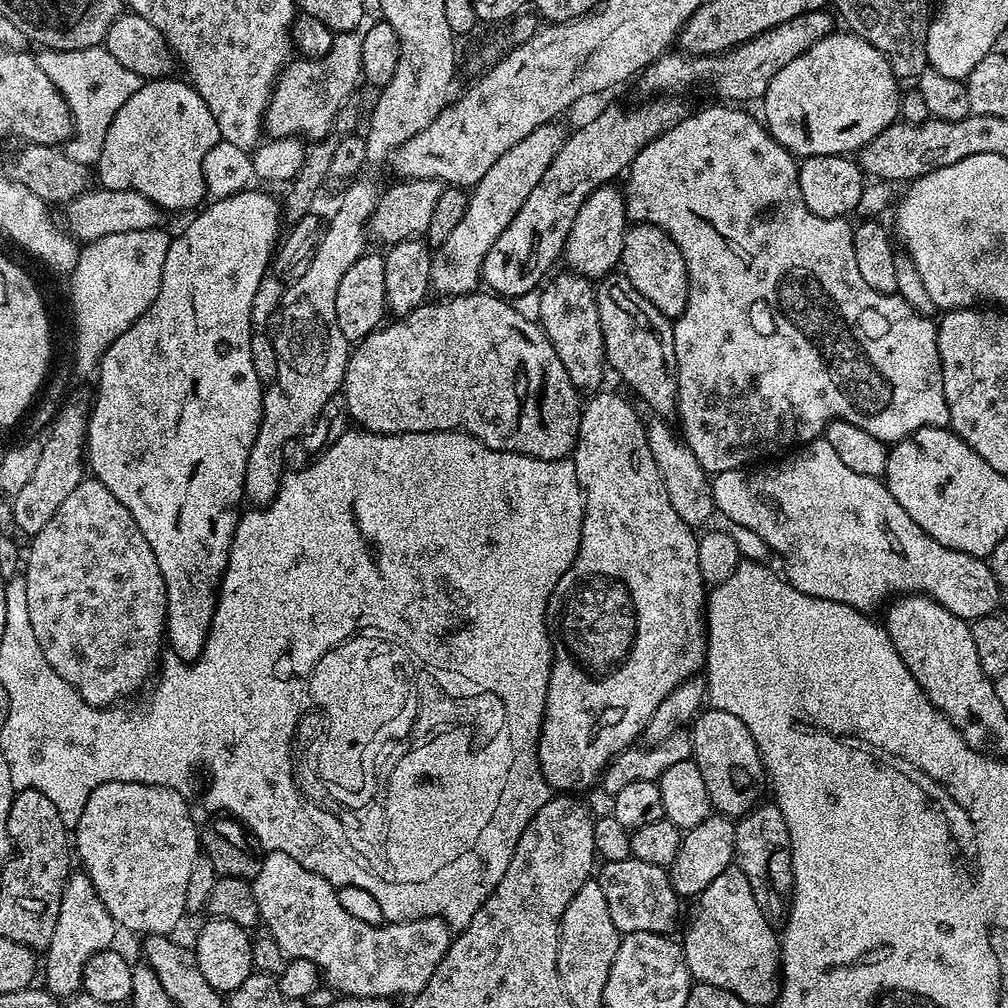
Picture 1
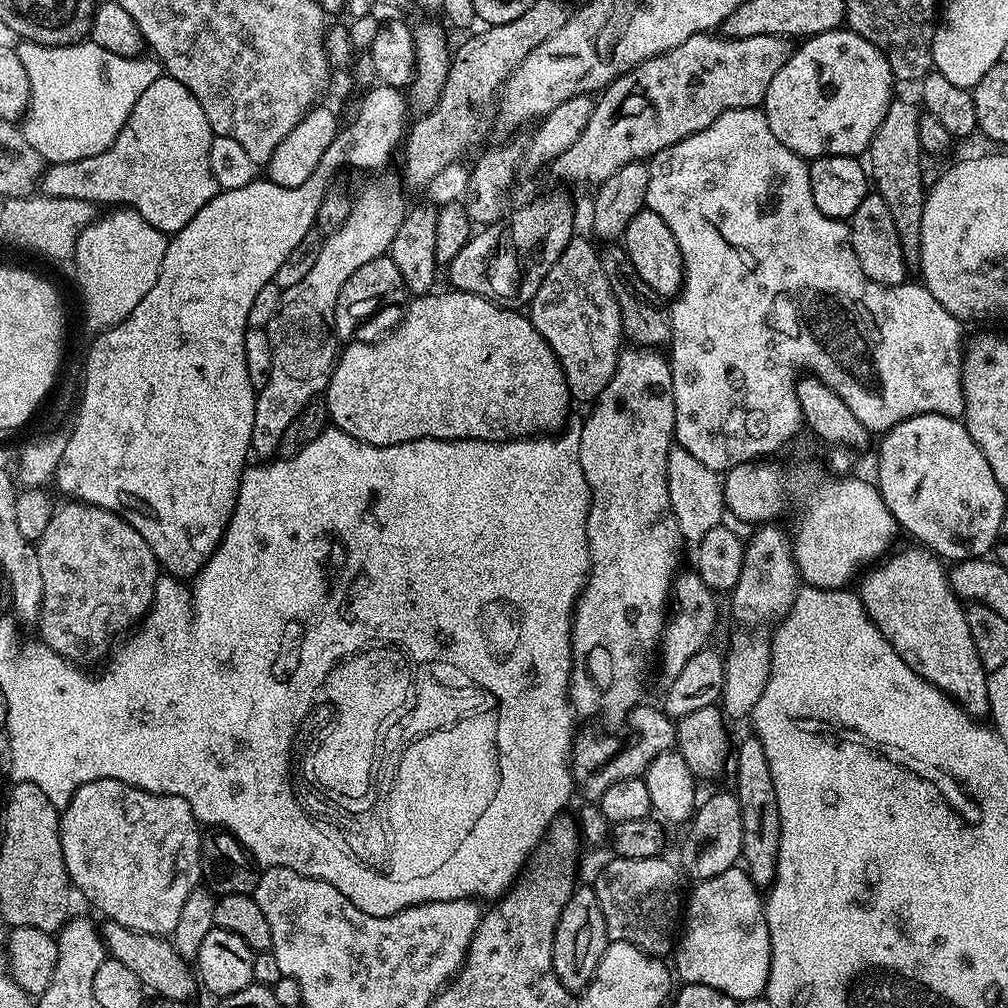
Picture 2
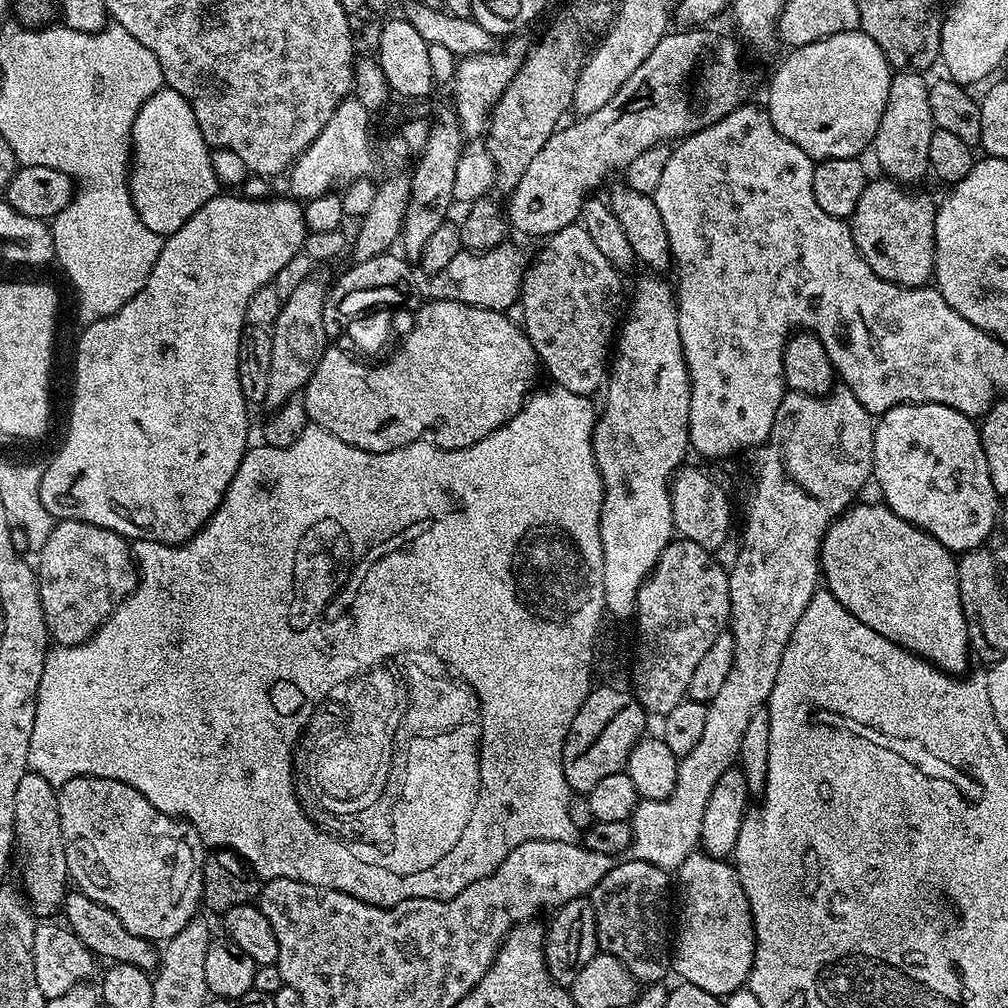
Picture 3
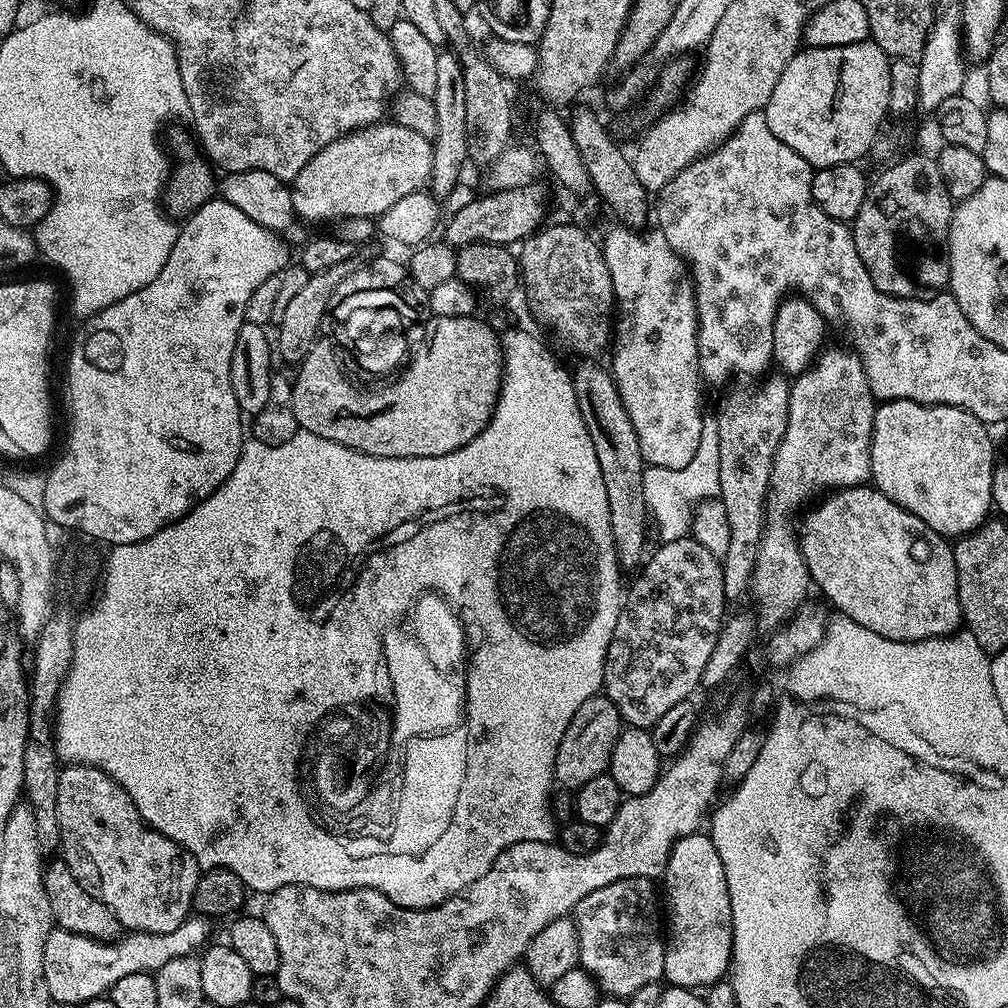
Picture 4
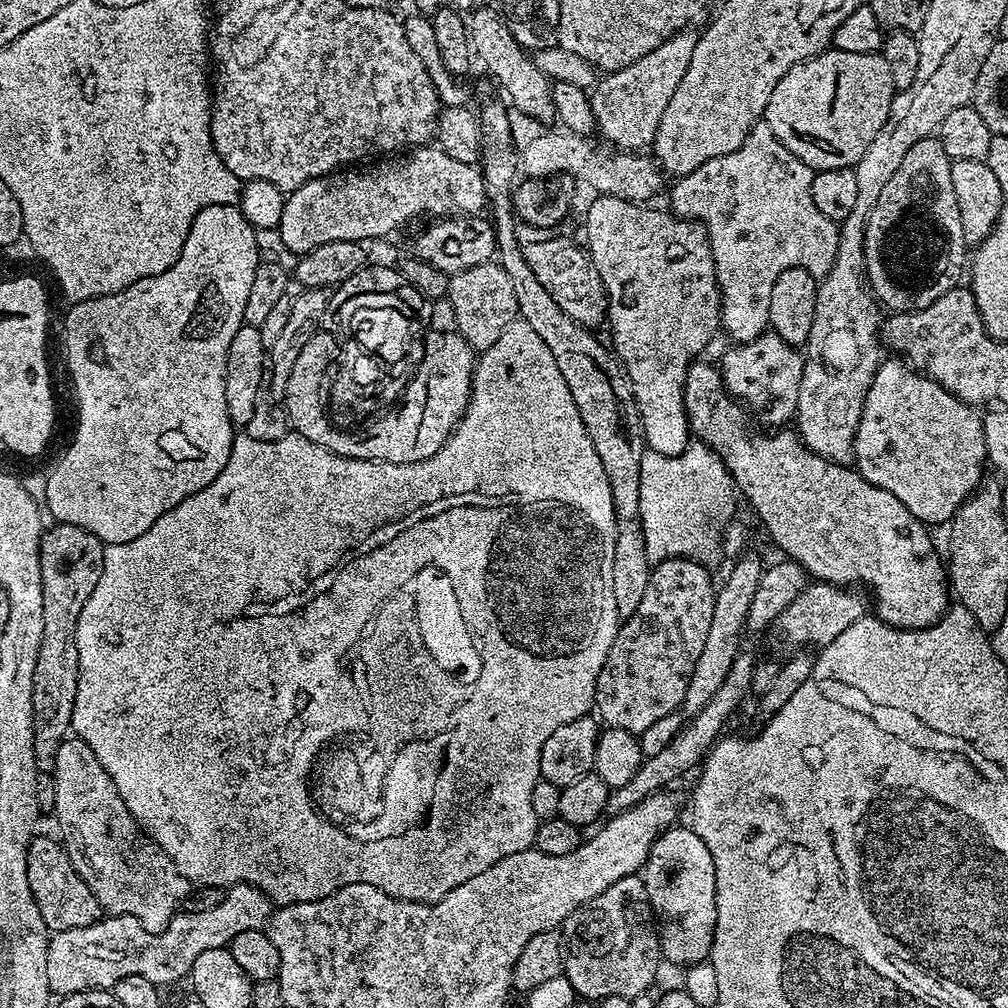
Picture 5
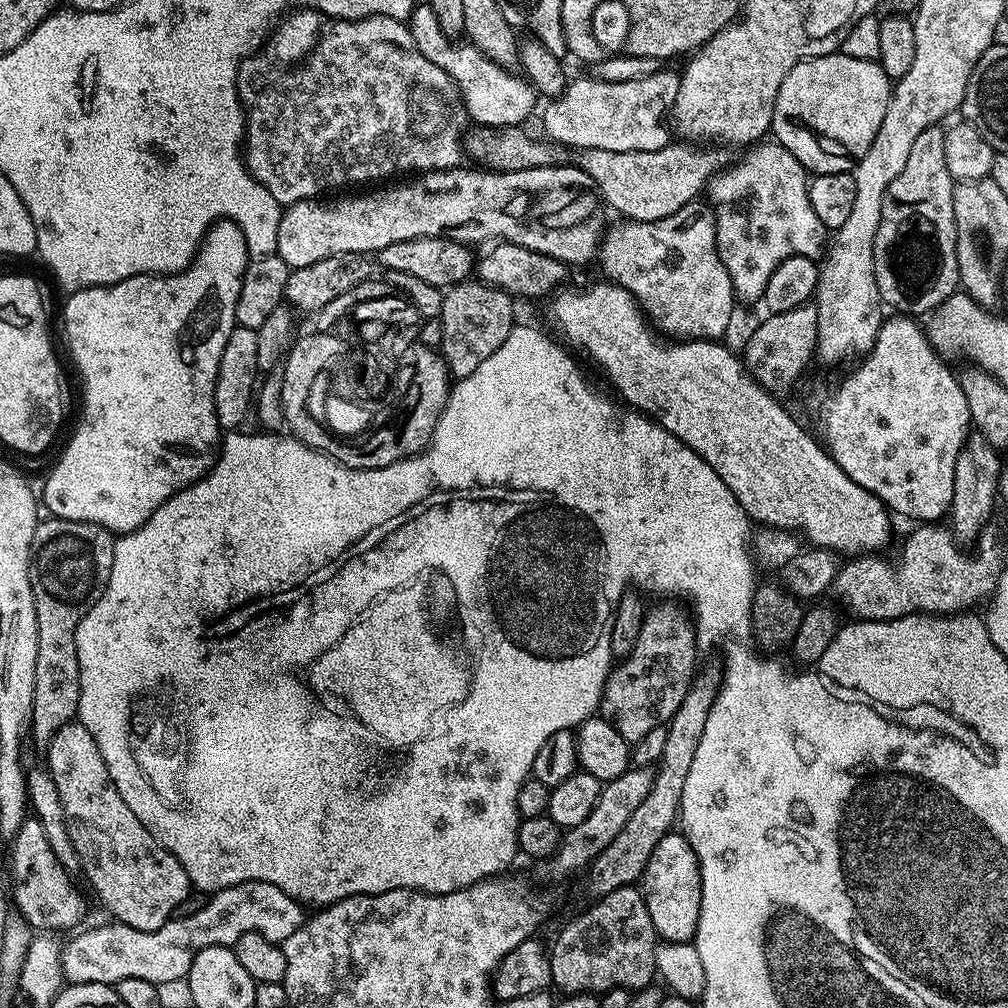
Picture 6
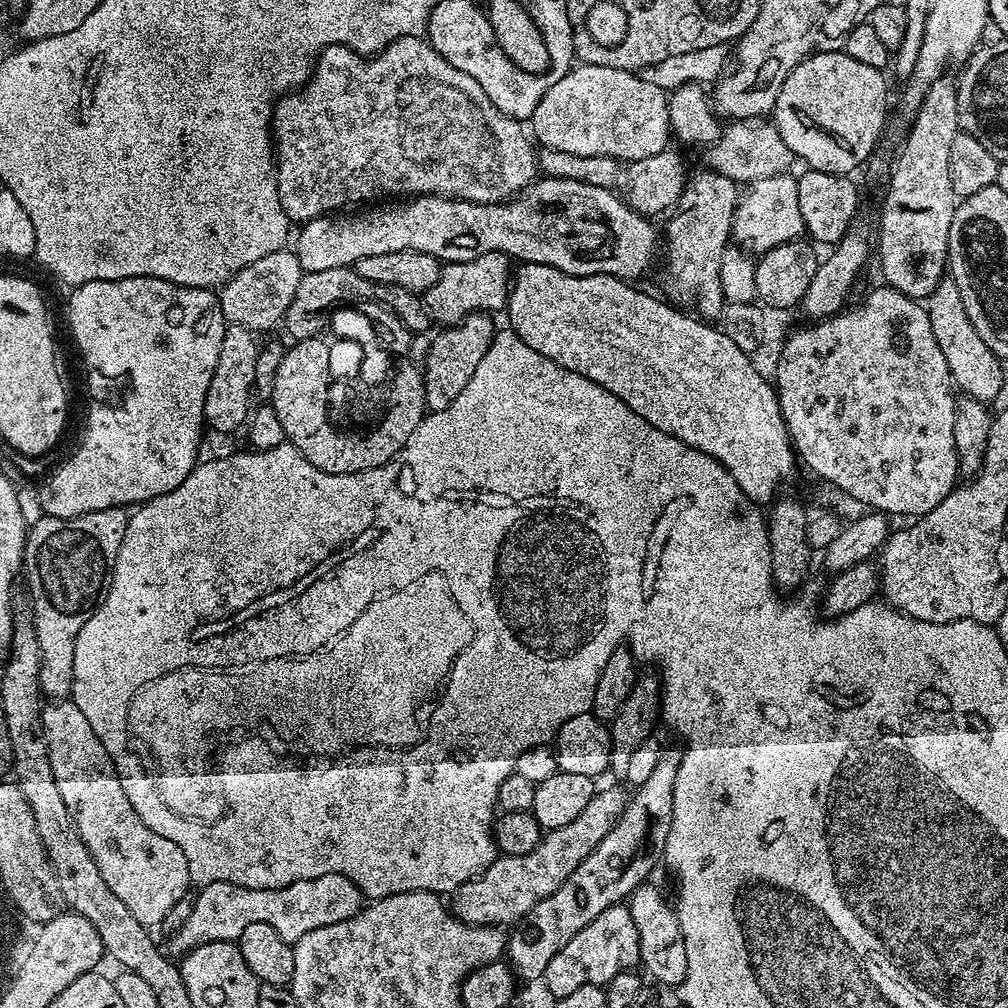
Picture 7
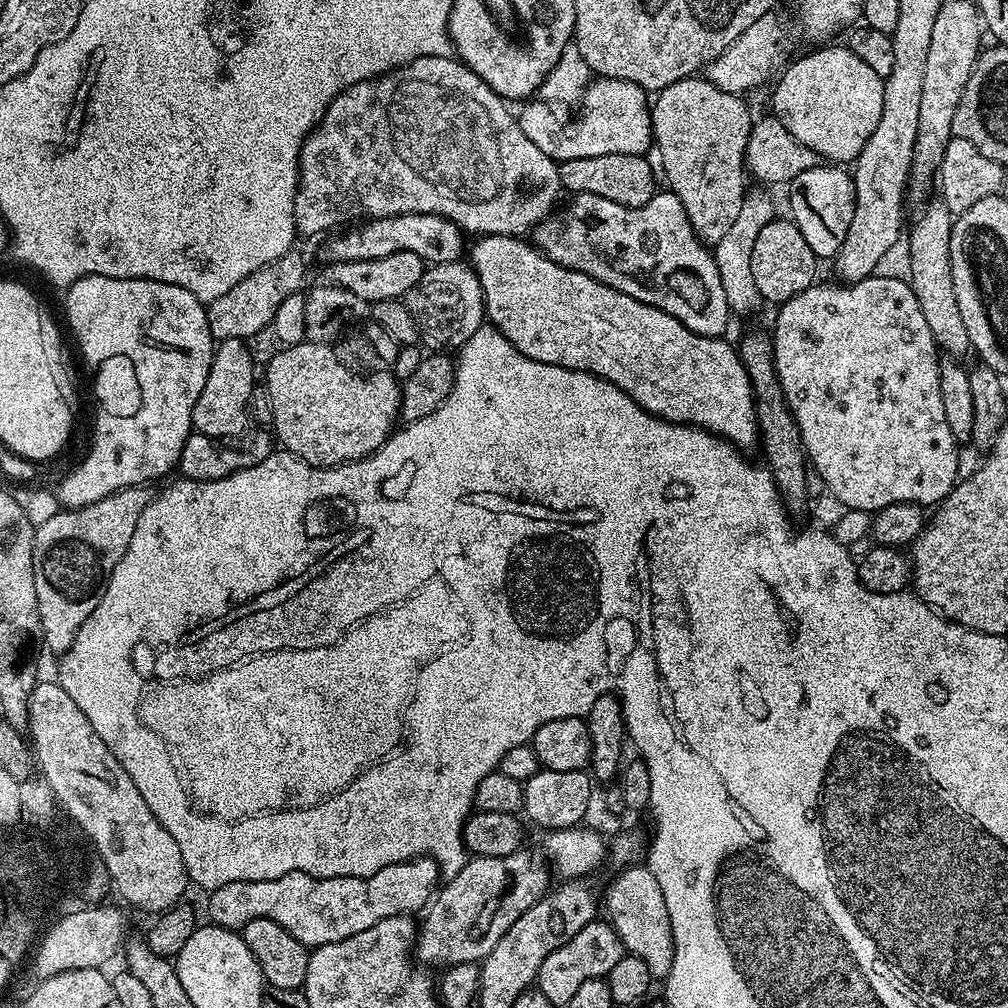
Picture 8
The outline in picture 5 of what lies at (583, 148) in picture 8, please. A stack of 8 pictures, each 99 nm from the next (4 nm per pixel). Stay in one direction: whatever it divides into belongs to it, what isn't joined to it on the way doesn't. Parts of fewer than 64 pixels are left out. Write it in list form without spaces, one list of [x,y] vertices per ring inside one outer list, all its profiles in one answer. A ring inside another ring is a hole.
[[[681,30],[669,35],[650,54],[597,81],[590,94],[591,108],[599,133],[614,142],[615,147],[622,150],[642,150],[651,145],[662,113],[678,88],[678,82],[682,82],[686,66],[690,66],[696,38],[697,33],[692,30]]]

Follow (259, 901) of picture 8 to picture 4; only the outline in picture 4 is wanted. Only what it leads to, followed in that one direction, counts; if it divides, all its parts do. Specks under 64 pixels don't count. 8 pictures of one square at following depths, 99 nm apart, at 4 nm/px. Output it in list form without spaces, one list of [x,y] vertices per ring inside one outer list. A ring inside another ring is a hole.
[[[189,918],[178,926],[178,930],[170,930],[166,934],[129,931],[111,942],[91,940],[63,930],[49,931],[44,943],[44,977],[49,997],[55,1003],[57,1000],[60,1004],[83,1006],[88,1000],[103,997],[114,982],[118,982],[118,978],[126,978],[126,974],[155,974],[174,958],[199,953],[209,943],[208,924],[209,921],[204,918]]]

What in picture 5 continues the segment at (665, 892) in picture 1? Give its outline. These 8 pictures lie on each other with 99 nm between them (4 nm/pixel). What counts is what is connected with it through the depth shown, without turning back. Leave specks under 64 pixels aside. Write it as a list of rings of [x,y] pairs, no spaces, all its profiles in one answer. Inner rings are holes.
[[[639,875],[627,876],[610,890],[602,890],[590,902],[578,906],[562,925],[562,936],[566,941],[564,970],[562,975],[570,982],[577,997],[593,1002],[605,1000],[607,996],[627,996],[629,998],[642,994],[647,988],[657,983],[656,971],[662,965],[660,950],[660,933],[656,926],[656,917],[652,915],[652,903],[646,894],[646,886]]]

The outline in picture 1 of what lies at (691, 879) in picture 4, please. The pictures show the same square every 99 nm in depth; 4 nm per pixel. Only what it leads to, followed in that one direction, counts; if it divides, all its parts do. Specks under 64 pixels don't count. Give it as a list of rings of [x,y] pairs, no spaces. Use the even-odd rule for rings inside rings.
[[[738,867],[722,870],[700,896],[695,897],[696,909],[688,920],[688,929],[684,932],[682,947],[686,966],[690,970],[693,981],[718,986],[722,990],[730,990],[746,1006],[752,1004],[775,1005],[780,998],[782,983],[782,965],[780,962],[780,941],[777,929],[766,920],[758,908],[757,899],[750,890],[750,882]]]

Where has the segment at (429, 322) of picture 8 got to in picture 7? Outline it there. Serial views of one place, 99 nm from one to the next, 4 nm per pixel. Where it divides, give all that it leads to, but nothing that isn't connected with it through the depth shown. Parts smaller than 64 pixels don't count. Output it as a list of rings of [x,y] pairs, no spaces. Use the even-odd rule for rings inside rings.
[[[502,252],[482,254],[466,262],[448,262],[441,267],[438,282],[423,293],[422,299],[437,325],[451,326],[460,323],[472,312],[496,314],[499,308],[501,311],[507,305],[513,276],[513,265]]]

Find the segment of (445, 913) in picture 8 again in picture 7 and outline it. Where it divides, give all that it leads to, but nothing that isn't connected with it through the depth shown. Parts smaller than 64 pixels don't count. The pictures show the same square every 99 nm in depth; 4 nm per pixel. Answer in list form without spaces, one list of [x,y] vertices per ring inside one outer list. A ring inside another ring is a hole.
[[[601,787],[594,798],[590,798],[582,814],[574,818],[574,822],[558,826],[558,830],[553,832],[545,831],[541,835],[540,844],[534,846],[530,854],[501,855],[481,876],[457,888],[450,900],[450,907],[456,917],[468,924],[512,926],[523,920],[527,912],[534,910],[538,902],[550,898],[550,894],[554,894],[554,890],[558,890],[558,886],[562,886],[562,882],[566,882],[566,878],[570,878],[570,874],[574,874],[574,870],[578,870],[578,866],[582,866],[582,862],[594,854],[598,842],[610,834],[622,810],[626,810],[629,793],[620,789],[623,787],[612,787],[616,788]]]

